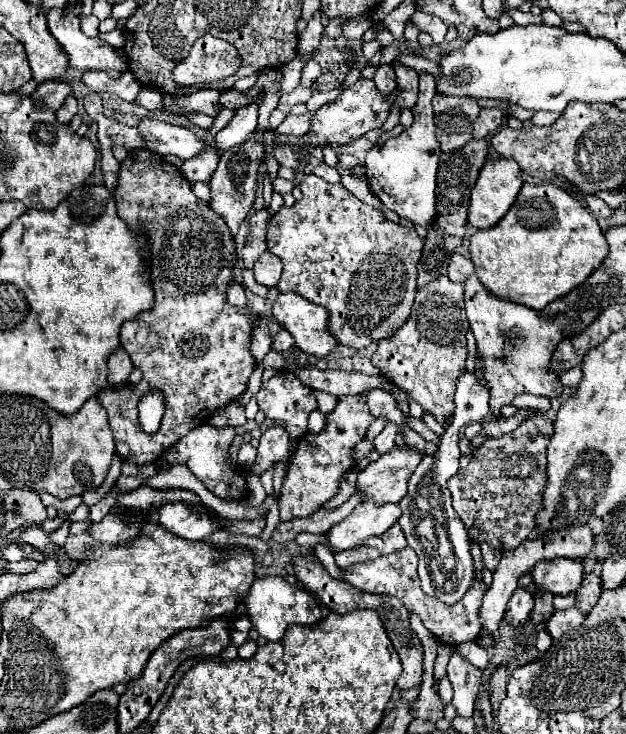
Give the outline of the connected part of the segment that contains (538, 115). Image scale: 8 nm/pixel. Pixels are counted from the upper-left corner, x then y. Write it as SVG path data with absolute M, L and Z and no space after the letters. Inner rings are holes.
M532 111L532 123L534 123L534 125L552 125L556 119L558 119L558 113Z

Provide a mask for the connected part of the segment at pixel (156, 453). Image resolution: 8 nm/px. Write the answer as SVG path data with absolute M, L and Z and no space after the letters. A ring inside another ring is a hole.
M136 149L136 151L130 151L128 157L120 163L120 181L118 181L118 187L116 187L116 193L114 193L114 199L116 199L116 207L118 207L118 217L122 221L126 221L128 227L132 227L134 231L142 233L142 237L146 239L146 247L148 247L148 253L150 259L148 263L150 265L150 285L152 285L152 291L154 291L154 307L140 313L138 317L134 317L132 321L124 321L122 323L122 331L120 331L120 345L130 353L132 357L132 363L134 367L138 367L142 371L142 379L140 383L122 383L118 387L108 387L104 389L100 395L98 395L98 401L100 405L108 411L108 421L110 421L110 427L112 427L112 433L114 433L114 441L116 441L116 453L128 461L128 463L136 463L136 465L146 465L146 463L156 463L176 441L180 441L180 437L188 435L196 425L204 425L208 421L208 417L216 411L216 409L222 409L226 407L232 399L236 399L238 395L242 395L246 391L246 383L250 379L250 375L254 373L256 369L256 359L252 357L250 353L250 341L252 341L252 329L254 329L254 321L258 317L258 313L252 309L252 305L246 305L246 307L232 307L228 305L226 301L226 291L230 287L230 283L234 283L234 267L236 267L236 243L234 243L234 237L230 235L230 229L228 225L224 223L224 219L212 211L212 207L204 201L200 201L192 191L190 191L190 183L184 179L184 175L174 167L170 165L168 161L162 159L162 155L150 151L150 149ZM148 389L160 389L166 397L166 413L162 417L162 423L160 423L160 429L150 435L146 431L142 431L140 423L138 423L138 411L136 411L136 403L140 401L140 397L144 393L148 393Z

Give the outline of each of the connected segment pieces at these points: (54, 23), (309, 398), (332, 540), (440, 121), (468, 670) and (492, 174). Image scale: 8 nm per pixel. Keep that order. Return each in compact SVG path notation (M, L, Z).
M52 11L46 15L50 33L64 45L64 51L70 57L70 67L74 69L96 69L96 71L114 71L126 73L126 59L120 49L100 41L98 37L86 37L80 31L80 19L72 11Z
M280 371L256 393L258 407L268 419L284 423L290 437L306 433L308 415L318 407L310 387L306 387L292 371Z
M370 501L360 503L344 521L332 525L326 533L328 545L334 553L354 549L366 543L372 535L382 535L400 517L398 505L372 505Z
M434 95L434 123L436 137L440 141L442 151L460 149L472 139L474 121L480 113L480 105L472 97L450 97L450 95Z
M454 653L448 663L448 679L454 687L454 699L452 705L456 707L460 717L472 717L474 715L474 703L480 687L482 671L470 665L462 655Z
M496 159L496 161L488 161L482 171L480 177L472 189L470 195L470 207L468 207L468 223L476 229L490 229L492 225L496 225L512 207L518 191L522 187L522 175L520 175L520 167L516 165L516 161L512 159Z

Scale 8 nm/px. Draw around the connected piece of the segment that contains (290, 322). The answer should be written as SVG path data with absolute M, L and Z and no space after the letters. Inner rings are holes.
M282 293L272 307L272 315L292 333L294 345L308 355L326 357L338 347L336 337L328 329L328 309L322 309L298 293Z

